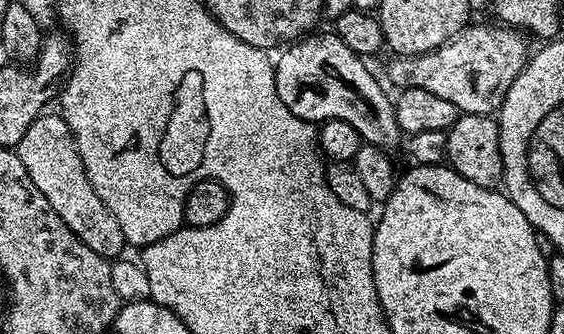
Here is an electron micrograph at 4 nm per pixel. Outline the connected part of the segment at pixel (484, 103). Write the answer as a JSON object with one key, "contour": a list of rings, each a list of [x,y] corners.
{"contour":[[[468,24],[457,36],[428,53],[416,57],[392,56],[387,65],[387,77],[400,90],[430,91],[440,99],[453,103],[464,113],[494,114],[502,105],[513,79],[527,66],[529,48],[514,28],[502,24]]]}

